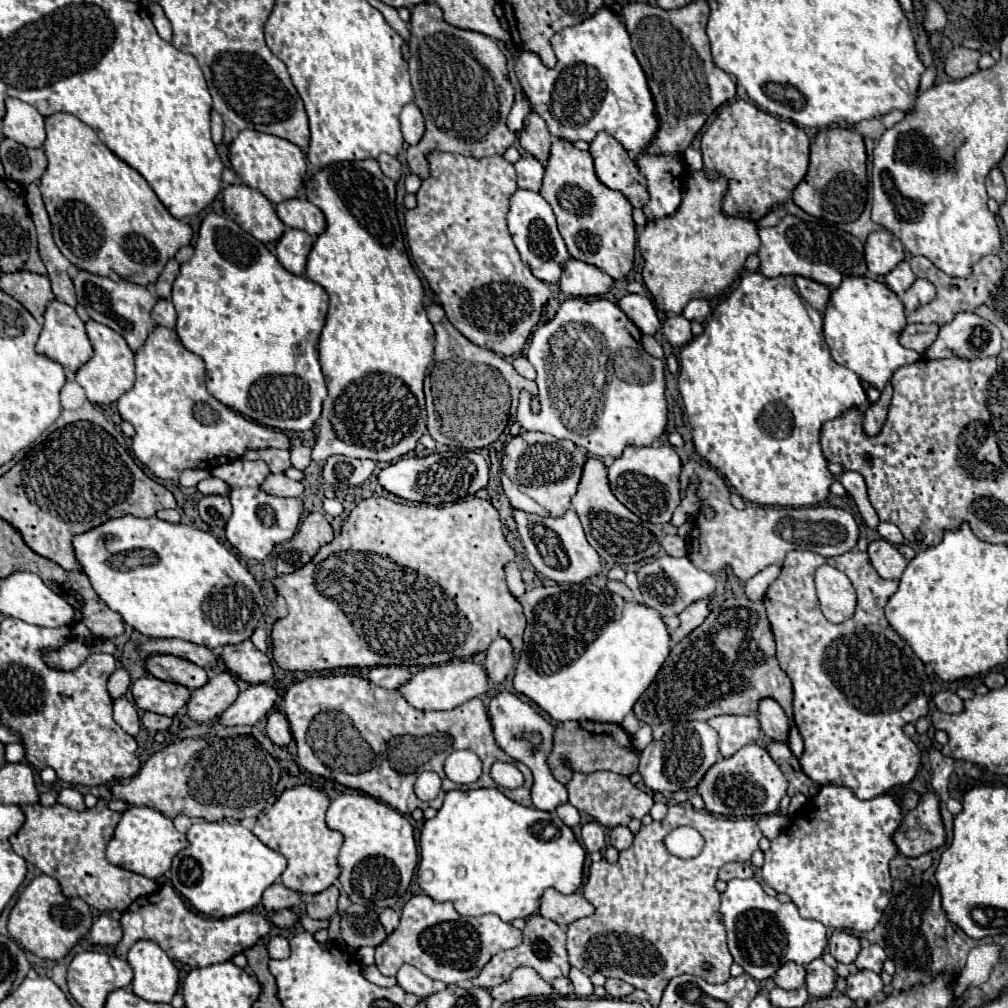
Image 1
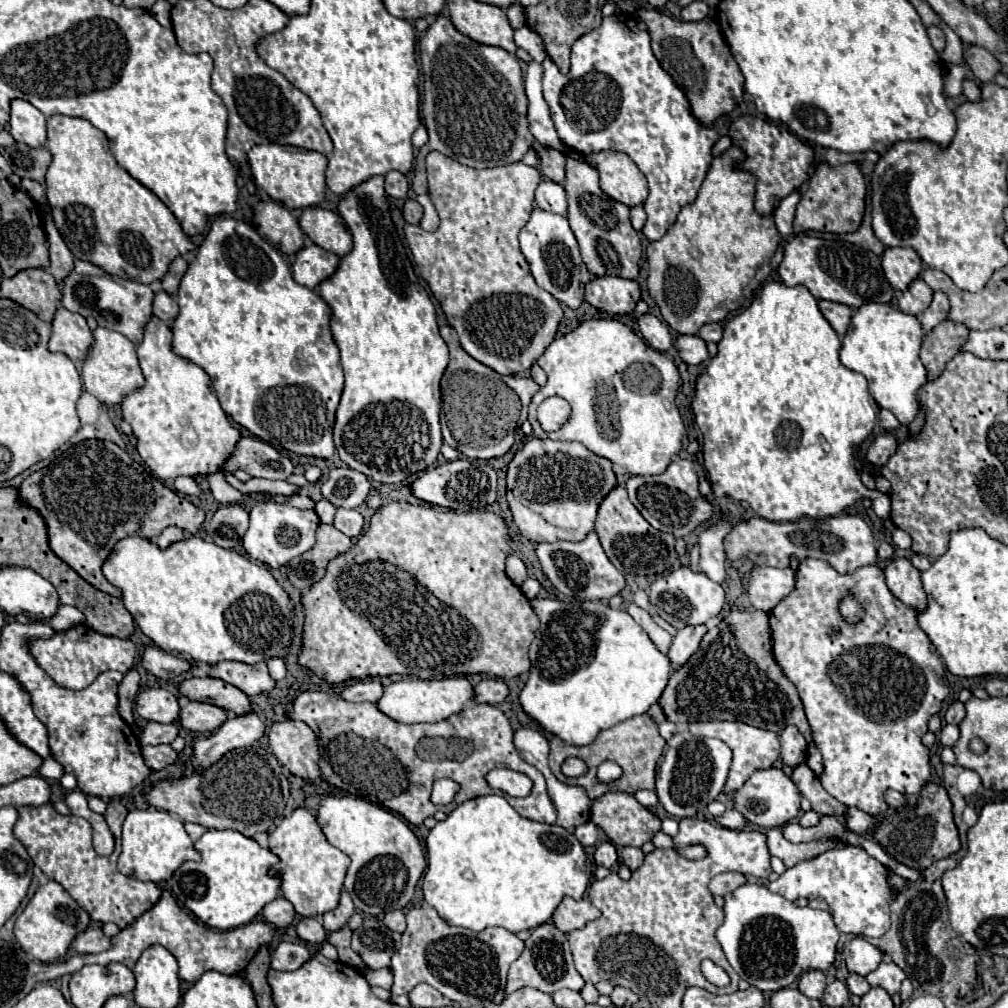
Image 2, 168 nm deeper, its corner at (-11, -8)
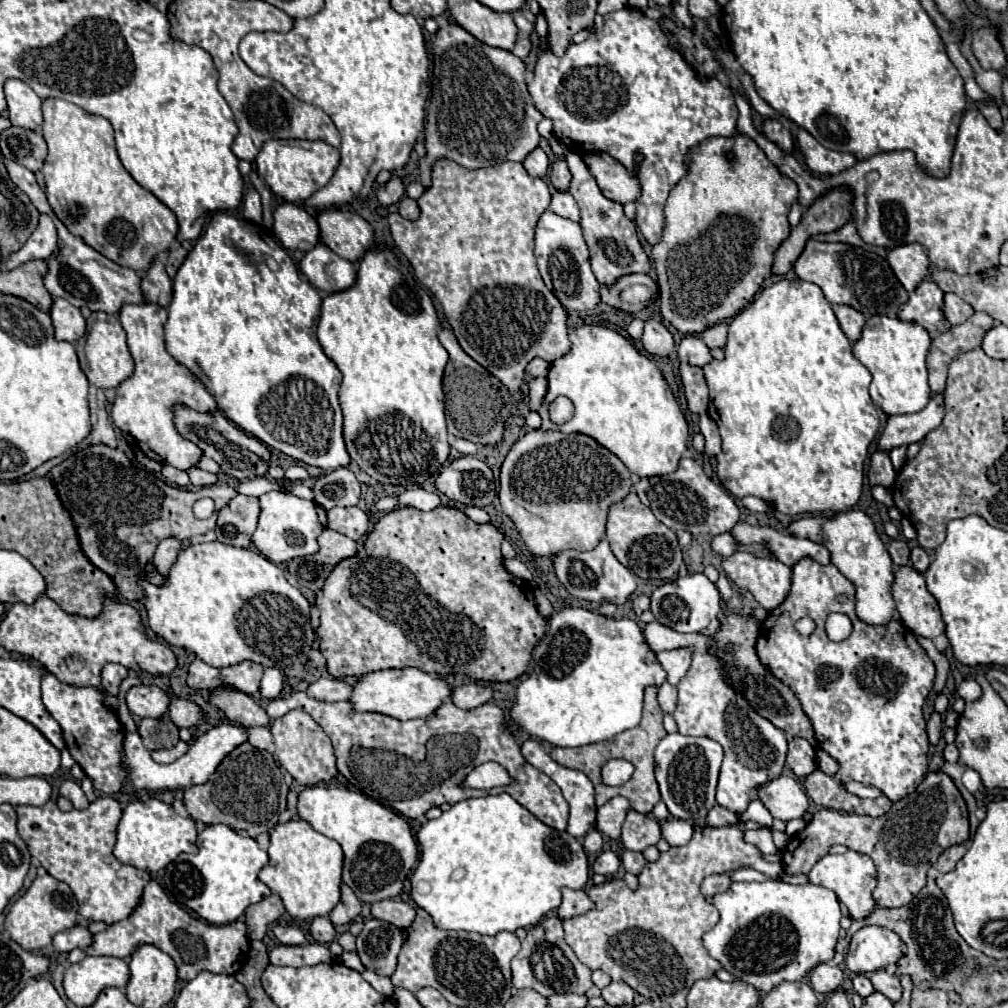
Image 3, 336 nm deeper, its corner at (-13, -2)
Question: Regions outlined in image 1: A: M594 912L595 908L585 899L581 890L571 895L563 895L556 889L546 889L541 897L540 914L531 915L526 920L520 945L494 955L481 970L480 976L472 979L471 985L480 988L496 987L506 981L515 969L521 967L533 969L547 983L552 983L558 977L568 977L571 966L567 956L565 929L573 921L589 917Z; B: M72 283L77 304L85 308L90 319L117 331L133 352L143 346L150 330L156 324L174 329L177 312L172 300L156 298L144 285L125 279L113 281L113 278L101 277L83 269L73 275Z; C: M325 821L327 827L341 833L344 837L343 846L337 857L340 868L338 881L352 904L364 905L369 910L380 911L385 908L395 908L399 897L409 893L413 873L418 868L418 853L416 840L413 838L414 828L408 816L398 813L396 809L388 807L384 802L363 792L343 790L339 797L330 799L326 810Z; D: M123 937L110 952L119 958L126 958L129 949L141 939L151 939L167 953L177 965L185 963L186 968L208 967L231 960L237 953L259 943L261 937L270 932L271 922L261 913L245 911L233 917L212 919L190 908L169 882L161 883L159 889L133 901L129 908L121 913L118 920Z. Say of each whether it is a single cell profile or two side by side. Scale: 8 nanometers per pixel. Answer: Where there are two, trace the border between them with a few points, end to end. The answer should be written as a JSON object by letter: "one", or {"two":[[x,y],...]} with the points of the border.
{"A":{"two":[[539,914],[554,920],[564,929]]},"B":{"two":[[157,298],[150,310],[150,317],[156,323]]},"C":"one","D":"one"}

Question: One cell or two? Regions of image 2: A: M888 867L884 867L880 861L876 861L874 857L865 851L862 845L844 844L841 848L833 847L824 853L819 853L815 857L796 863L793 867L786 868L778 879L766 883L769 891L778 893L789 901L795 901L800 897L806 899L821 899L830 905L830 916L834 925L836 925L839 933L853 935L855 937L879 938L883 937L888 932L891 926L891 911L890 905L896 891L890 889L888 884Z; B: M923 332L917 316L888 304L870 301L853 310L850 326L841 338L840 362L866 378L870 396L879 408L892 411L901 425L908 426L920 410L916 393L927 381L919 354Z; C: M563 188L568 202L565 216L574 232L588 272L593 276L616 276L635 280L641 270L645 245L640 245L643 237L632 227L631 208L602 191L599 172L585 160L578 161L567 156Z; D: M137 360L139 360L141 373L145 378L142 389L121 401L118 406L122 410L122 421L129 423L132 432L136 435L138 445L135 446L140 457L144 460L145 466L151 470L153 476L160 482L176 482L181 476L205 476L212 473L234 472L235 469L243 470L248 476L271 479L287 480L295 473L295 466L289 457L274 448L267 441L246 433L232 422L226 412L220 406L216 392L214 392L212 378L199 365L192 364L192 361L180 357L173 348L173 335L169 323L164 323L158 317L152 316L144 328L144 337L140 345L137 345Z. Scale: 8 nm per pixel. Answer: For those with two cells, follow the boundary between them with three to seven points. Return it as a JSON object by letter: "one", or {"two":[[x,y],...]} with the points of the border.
{"A":"one","B":"one","C":"one","D":{"two":[[244,432],[224,462],[223,471]]}}

